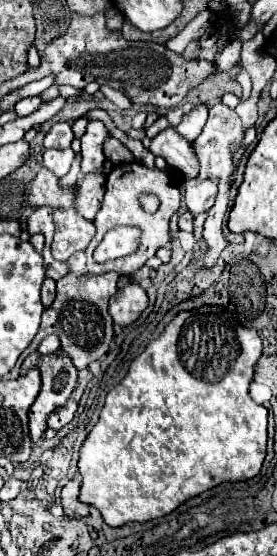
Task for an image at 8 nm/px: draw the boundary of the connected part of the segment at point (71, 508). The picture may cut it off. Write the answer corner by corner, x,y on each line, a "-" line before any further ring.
75,476
73,480
67,482
65,486
65,494
63,494
63,508
65,508
65,514
67,516
87,516
89,514
89,504
81,502
79,500
79,488
81,488
81,482
79,482
79,476

